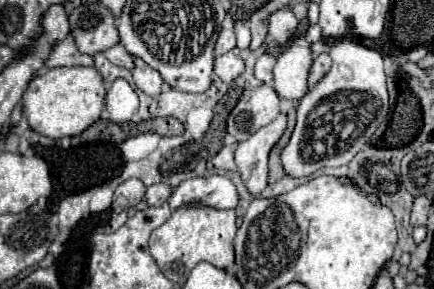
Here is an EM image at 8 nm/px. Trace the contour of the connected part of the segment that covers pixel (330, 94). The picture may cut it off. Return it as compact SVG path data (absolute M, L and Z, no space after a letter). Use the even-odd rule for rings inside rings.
M344 38L330 48L330 56L330 72L298 104L298 122L282 152L282 164L290 176L310 176L320 168L348 164L390 114L380 52Z

